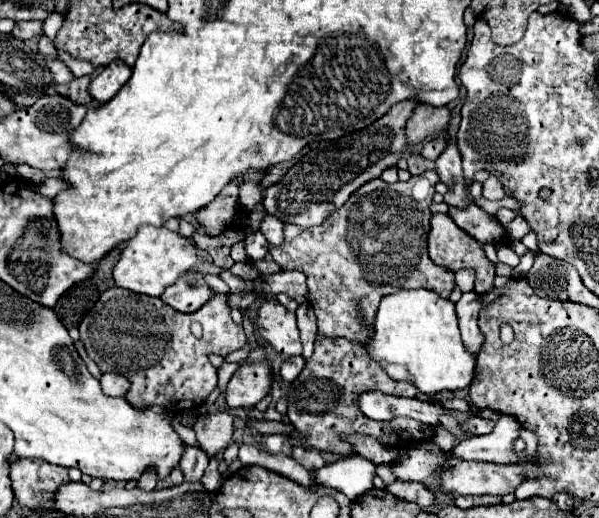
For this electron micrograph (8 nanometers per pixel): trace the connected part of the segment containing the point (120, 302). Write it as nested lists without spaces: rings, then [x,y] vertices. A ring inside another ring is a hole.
[[[121,287],[107,289],[91,313],[81,321],[81,341],[85,343],[85,349],[89,357],[99,365],[101,371],[113,371],[119,375],[125,375],[131,383],[131,389],[127,391],[125,399],[135,409],[149,409],[149,407],[163,407],[171,413],[179,413],[185,409],[199,407],[211,391],[217,387],[217,367],[211,365],[209,355],[221,355],[241,349],[247,341],[242,326],[234,323],[231,318],[231,307],[229,307],[229,293],[215,293],[201,309],[195,313],[179,313],[165,305],[159,297],[153,299],[149,295],[137,295]],[[199,321],[203,325],[203,335],[195,337],[191,333],[191,323]]]

